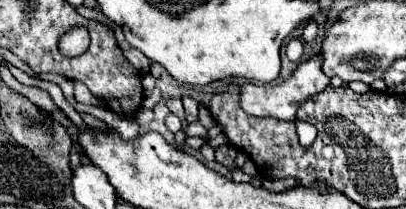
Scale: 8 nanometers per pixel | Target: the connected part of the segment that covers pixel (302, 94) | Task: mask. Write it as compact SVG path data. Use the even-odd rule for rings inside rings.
M316 53L308 61L300 63L298 69L286 81L282 81L278 85L252 85L252 83L242 85L240 87L242 109L254 117L272 117L272 119L282 119L282 121L294 121L300 101L314 97L330 83L330 79L320 71L320 63L322 63L322 55Z

